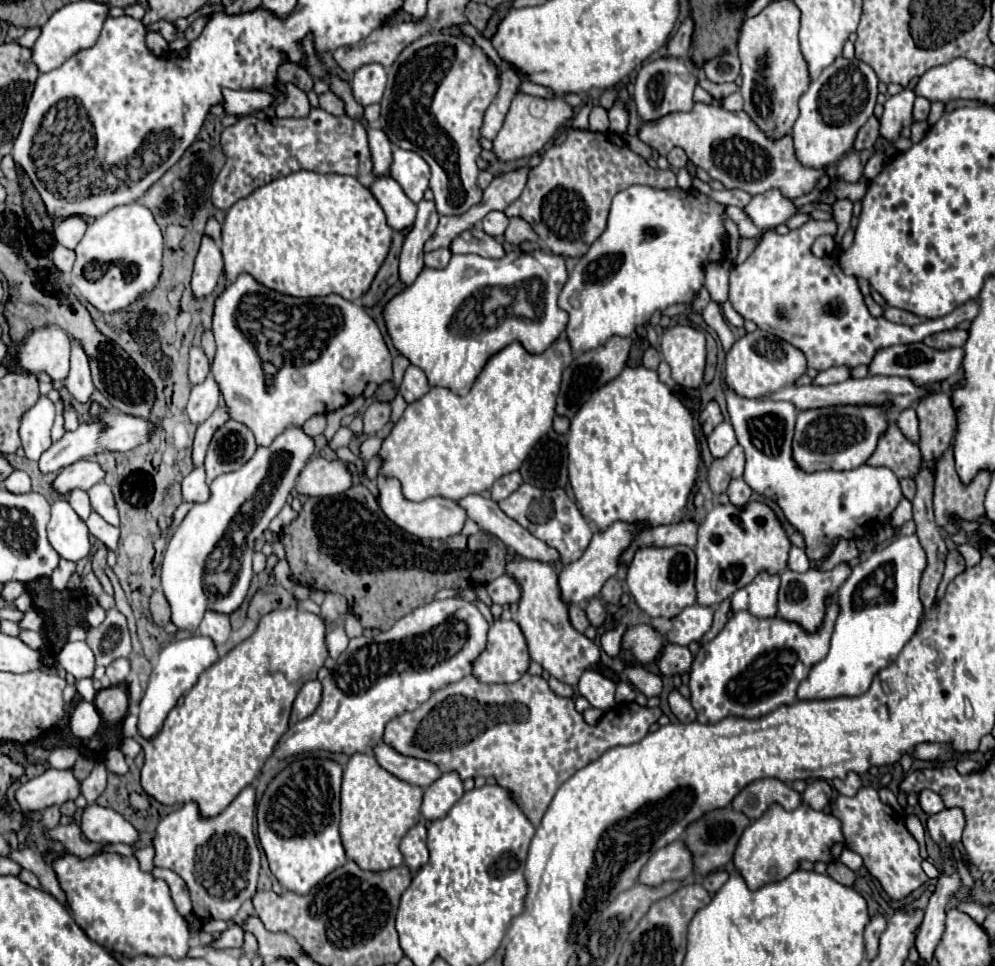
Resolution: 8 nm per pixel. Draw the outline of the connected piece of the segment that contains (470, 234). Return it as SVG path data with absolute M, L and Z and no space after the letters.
M480 224L470 230L464 230L458 238L454 238L450 244L450 252L452 254L480 254L488 258L504 256L502 244L498 244L492 236L488 236L480 228Z

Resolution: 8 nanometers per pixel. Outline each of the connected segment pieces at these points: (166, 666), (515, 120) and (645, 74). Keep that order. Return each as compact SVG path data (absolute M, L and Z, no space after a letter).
M190 636L190 638L184 638L184 640L170 642L170 644L166 644L162 648L162 652L158 654L158 658L154 662L154 670L152 670L146 694L144 694L144 698L140 702L138 730L140 730L140 734L144 738L154 736L162 728L168 712L176 706L176 700L186 690L190 690L198 682L200 674L208 666L212 666L216 660L218 660L218 648L216 648L214 640L208 638L208 636Z
M518 94L510 104L510 110L504 118L500 132L492 140L492 152L500 162L512 162L524 156L538 154L544 150L544 144L548 144L556 136L558 128L562 128L570 120L570 116L572 116L572 106L568 106L562 98L546 100L528 94Z
M660 56L660 58L646 62L638 70L636 84L634 84L634 104L640 114L640 120L656 120L660 116L666 116L668 112L690 110L694 104L692 100L694 86L696 86L696 76L678 58Z

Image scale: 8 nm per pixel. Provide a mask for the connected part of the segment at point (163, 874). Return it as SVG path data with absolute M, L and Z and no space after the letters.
M154 868L152 876L166 880L166 884L170 886L170 896L176 904L176 910L182 916L188 916L192 912L192 904L190 904L190 896L188 896L188 888L186 888L184 880L180 876L176 876L172 870L166 870L166 868Z

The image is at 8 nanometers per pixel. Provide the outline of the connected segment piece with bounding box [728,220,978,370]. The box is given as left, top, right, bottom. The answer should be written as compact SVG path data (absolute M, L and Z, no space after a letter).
M808 220L802 228L790 230L786 236L768 230L746 262L730 270L728 300L734 310L744 320L752 320L760 330L772 330L778 338L800 348L806 354L810 368L828 370L840 364L852 368L870 364L880 348L922 342L926 336L952 330L960 322L972 322L976 318L978 304L974 300L942 318L924 320L918 326L902 326L886 318L874 318L866 308L856 276L844 274L836 256L828 254L818 258L812 254L816 238L822 235L834 237L836 233L834 220Z

